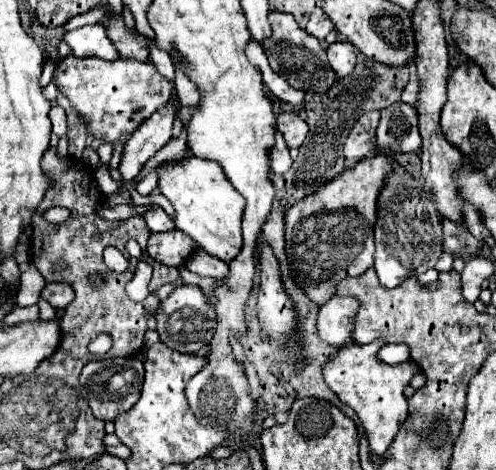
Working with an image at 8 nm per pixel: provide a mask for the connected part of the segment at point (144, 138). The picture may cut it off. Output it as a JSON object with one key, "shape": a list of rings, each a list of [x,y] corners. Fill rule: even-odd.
{"shape":[[[178,101],[174,105],[166,103],[150,117],[150,121],[144,121],[134,131],[134,135],[126,141],[122,161],[118,165],[118,171],[120,171],[124,183],[132,181],[138,175],[138,171],[142,169],[142,165],[150,157],[154,157],[154,153],[160,151],[172,139],[174,111],[178,107],[180,107]]]}

